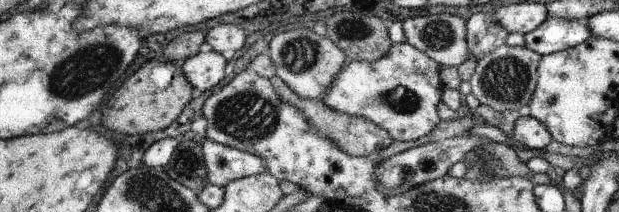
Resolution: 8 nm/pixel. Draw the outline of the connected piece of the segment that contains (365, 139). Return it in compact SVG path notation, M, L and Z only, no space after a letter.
M276 74L270 78L270 81L275 92L277 92L277 96L279 96L283 102L290 104L293 108L301 112L305 120L309 123L308 128L312 133L323 135L335 146L338 146L343 152L351 156L369 157L375 155L394 141L394 138L384 128L381 128L373 121L355 115L338 113L333 109L329 109L328 106L325 106L321 100L318 99L299 98Z

